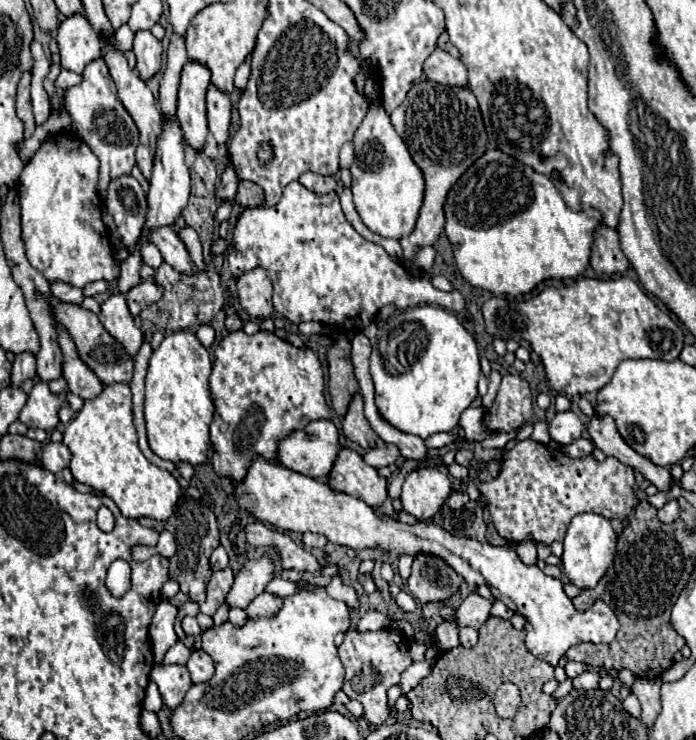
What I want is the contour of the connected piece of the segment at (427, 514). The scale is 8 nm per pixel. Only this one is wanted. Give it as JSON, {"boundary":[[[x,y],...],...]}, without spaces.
{"boundary":[[[424,467],[412,471],[402,485],[402,507],[406,513],[420,521],[430,521],[436,517],[452,493],[452,483],[448,473],[436,467]]]}

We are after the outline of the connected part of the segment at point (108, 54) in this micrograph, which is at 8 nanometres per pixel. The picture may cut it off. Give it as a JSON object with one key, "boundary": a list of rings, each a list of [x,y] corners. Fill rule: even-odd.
{"boundary":[[[102,39],[102,57],[104,57],[106,63],[108,63],[108,69],[110,69],[110,75],[112,75],[114,83],[116,83],[116,87],[118,87],[118,97],[120,97],[122,105],[126,107],[126,111],[132,115],[134,123],[136,123],[138,129],[140,129],[140,145],[138,145],[138,149],[136,149],[136,165],[140,167],[142,175],[144,175],[146,179],[150,179],[150,175],[152,175],[152,165],[154,165],[154,153],[156,153],[156,139],[158,139],[160,127],[162,127],[162,113],[160,113],[160,109],[158,109],[158,105],[156,105],[154,95],[152,95],[150,89],[146,87],[146,83],[132,73],[132,69],[128,67],[122,51],[120,51],[114,43],[108,43],[108,41]]]}

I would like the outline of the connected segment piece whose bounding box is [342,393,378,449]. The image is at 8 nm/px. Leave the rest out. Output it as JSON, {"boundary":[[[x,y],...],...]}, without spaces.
{"boundary":[[[356,393],[354,399],[352,399],[352,403],[350,403],[350,409],[348,409],[346,417],[344,417],[342,431],[344,431],[344,435],[350,441],[358,443],[362,449],[372,449],[378,443],[378,435],[374,433],[374,429],[370,427],[368,419],[364,417],[362,405],[364,405],[362,403],[362,395]]]}

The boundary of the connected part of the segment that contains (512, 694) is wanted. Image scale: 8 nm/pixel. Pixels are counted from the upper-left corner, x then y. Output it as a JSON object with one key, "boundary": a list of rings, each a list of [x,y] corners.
{"boundary":[[[504,683],[494,695],[494,707],[500,717],[512,717],[520,707],[518,687],[512,683]]]}

